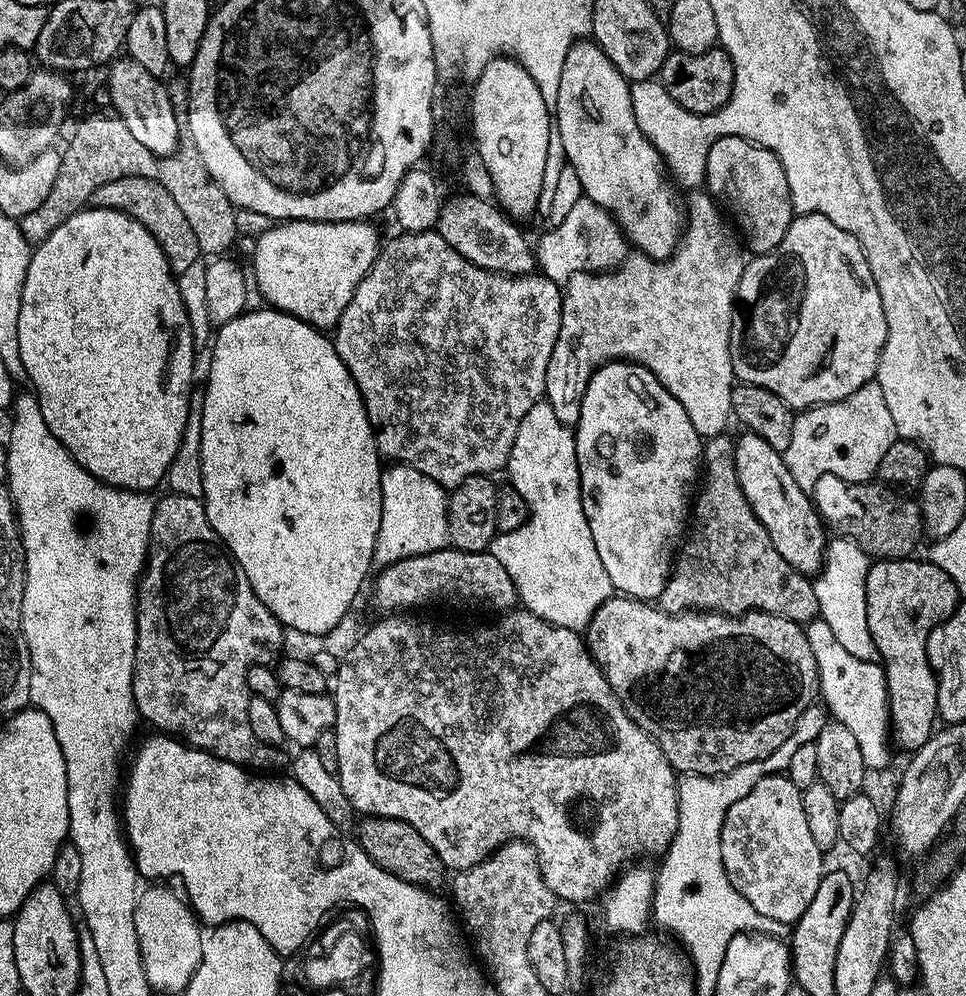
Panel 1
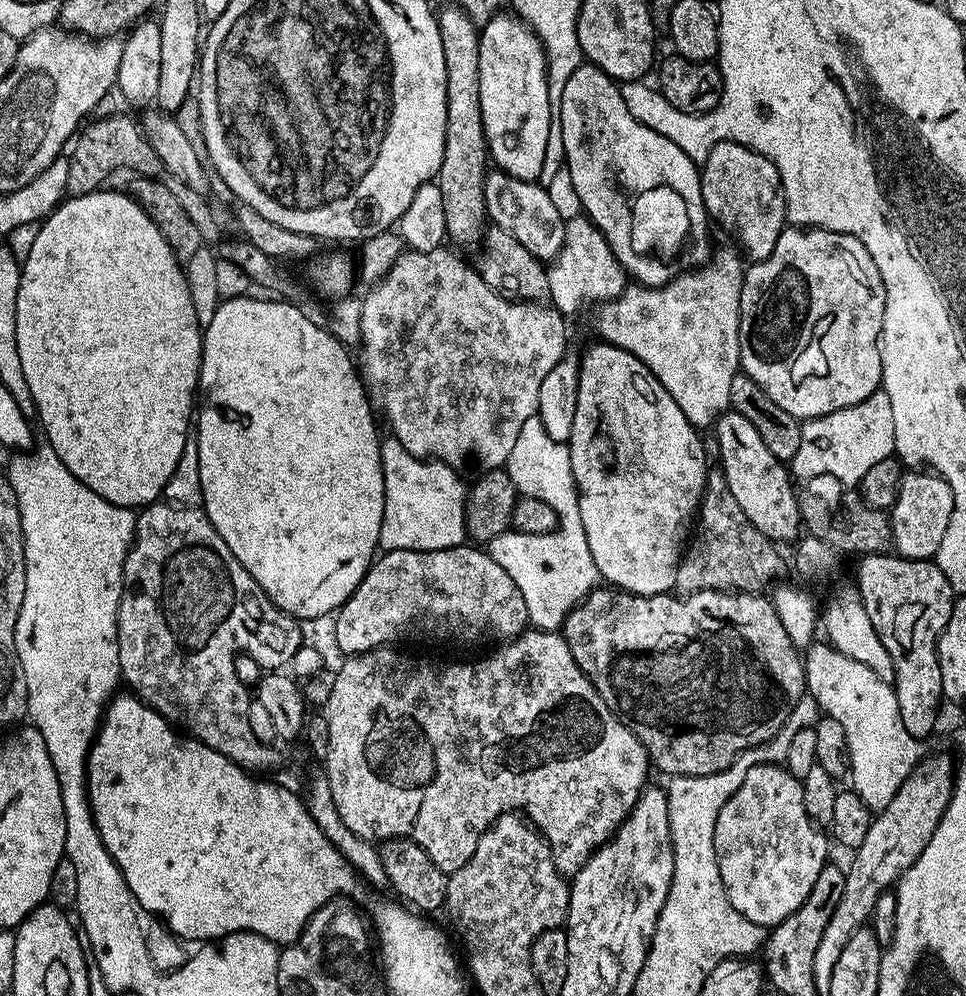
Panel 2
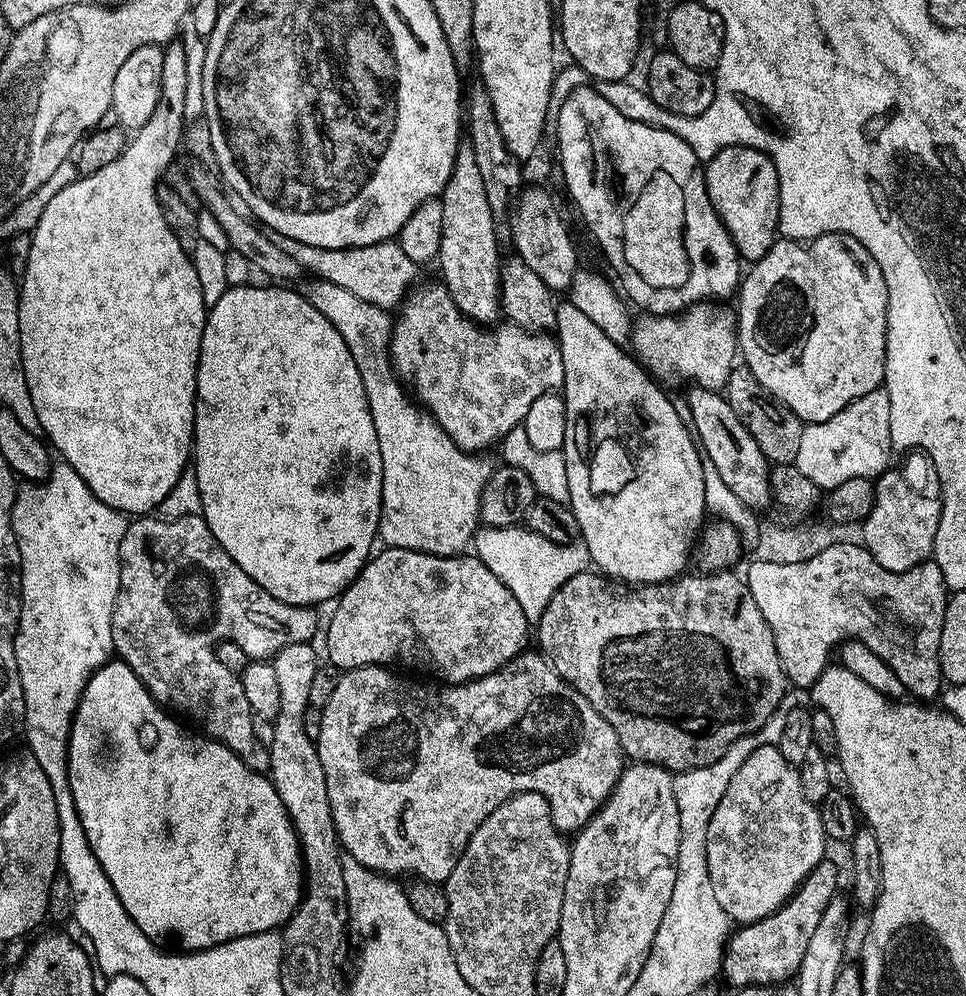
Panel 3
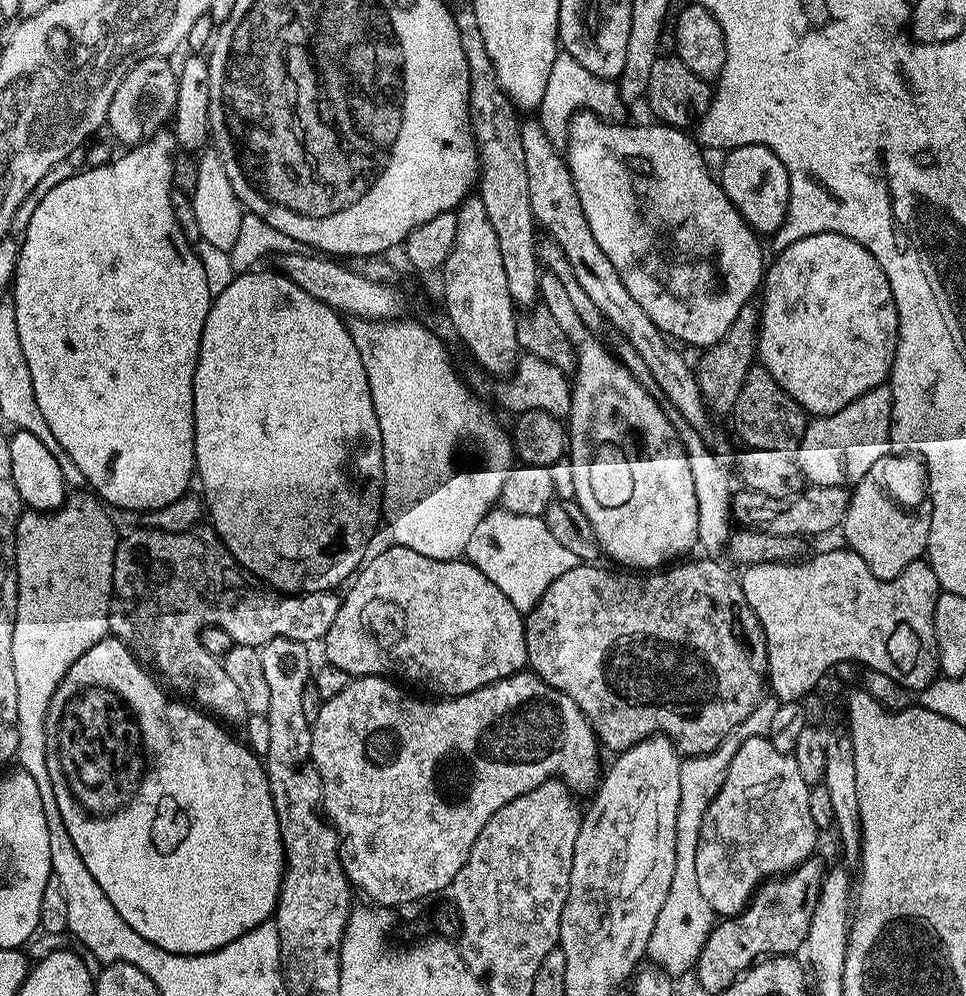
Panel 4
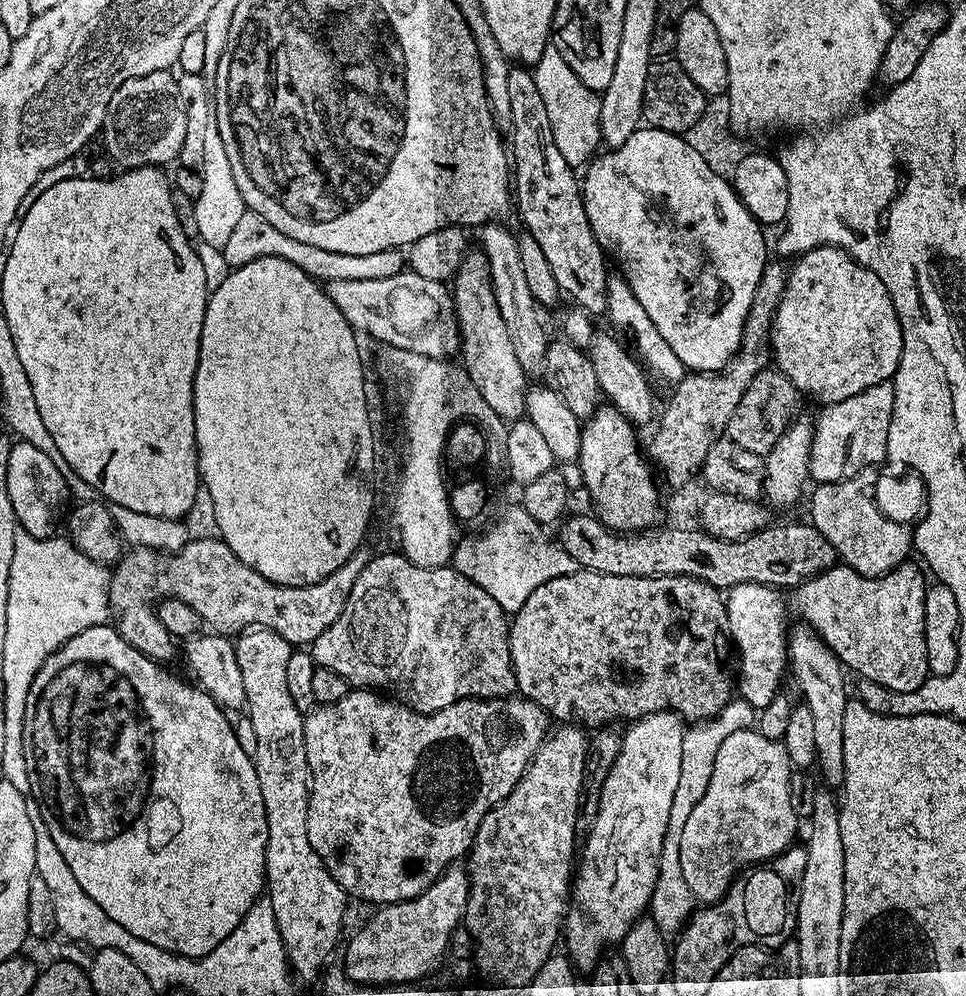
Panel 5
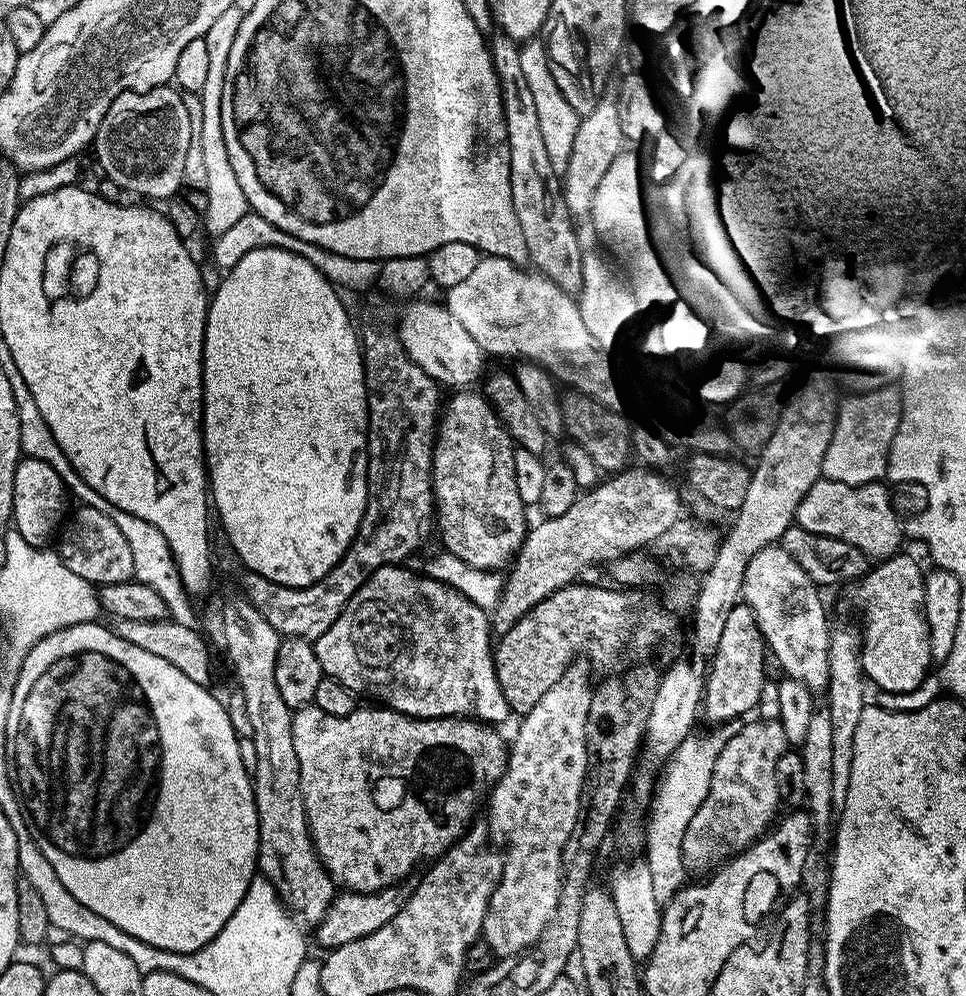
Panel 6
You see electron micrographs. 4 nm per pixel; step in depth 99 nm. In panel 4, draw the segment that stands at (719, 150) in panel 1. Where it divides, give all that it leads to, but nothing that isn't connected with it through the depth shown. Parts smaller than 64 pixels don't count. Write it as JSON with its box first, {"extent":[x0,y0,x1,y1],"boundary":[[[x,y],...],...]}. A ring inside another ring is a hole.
{"extent":[719,144,790,234],"boundary":[[[747,144],[741,148],[733,148],[727,153],[724,166],[719,176],[719,186],[727,198],[740,211],[745,223],[758,234],[768,232],[774,234],[784,225],[788,218],[788,203],[790,202],[790,178],[786,166],[766,146]]]}

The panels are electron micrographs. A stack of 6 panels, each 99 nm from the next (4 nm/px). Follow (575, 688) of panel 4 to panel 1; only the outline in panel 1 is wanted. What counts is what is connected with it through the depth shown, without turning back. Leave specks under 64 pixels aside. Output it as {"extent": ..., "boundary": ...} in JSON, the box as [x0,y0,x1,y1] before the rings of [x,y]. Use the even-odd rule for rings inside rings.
{"extent":[586,594,820,776],"boundary":[[[613,594],[598,606],[586,629],[588,653],[602,670],[606,682],[610,682],[610,690],[624,707],[624,712],[632,721],[660,747],[662,754],[670,762],[677,774],[693,776],[721,776],[730,770],[738,770],[738,766],[746,766],[746,762],[758,762],[786,741],[794,730],[795,723],[802,712],[811,704],[817,703],[820,696],[820,675],[818,662],[814,658],[814,650],[810,650],[808,633],[799,624],[769,612],[745,612],[743,616],[725,616],[721,612],[665,612],[663,608],[652,602],[634,600],[631,596]]]}

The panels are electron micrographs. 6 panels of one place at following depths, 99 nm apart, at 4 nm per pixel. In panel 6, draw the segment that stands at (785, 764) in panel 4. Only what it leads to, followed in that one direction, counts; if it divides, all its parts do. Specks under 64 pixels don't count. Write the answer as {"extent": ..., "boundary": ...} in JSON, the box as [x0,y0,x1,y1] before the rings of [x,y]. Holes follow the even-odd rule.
{"extent":[682,720,790,878],"boundary":[[[753,720],[753,724],[741,723],[722,746],[714,762],[710,790],[698,814],[690,818],[686,834],[682,834],[684,870],[691,875],[693,872],[696,875],[693,877],[704,878],[721,868],[733,856],[756,843],[778,819],[782,799],[775,770],[778,760],[789,751],[790,745],[777,721]]]}

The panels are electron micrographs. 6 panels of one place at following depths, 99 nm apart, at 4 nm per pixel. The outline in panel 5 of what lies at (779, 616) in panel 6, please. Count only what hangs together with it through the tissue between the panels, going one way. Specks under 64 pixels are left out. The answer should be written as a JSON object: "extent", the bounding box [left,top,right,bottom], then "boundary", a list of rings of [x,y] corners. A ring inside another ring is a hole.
{"extent":[788,626,850,790],"boundary":[[[800,626],[793,631],[788,644],[790,672],[796,675],[796,684],[800,687],[802,702],[814,717],[816,731],[816,764],[824,774],[829,789],[840,790],[844,786],[846,774],[846,754],[844,753],[844,727],[846,726],[846,710],[850,693],[844,685],[846,669],[840,663],[830,646],[811,628]]]}

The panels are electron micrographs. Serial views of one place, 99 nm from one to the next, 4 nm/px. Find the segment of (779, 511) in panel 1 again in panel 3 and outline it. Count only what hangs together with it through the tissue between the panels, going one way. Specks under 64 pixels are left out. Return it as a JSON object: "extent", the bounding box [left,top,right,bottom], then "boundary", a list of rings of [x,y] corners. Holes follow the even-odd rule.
{"extent":[687,385,773,512],"boundary":[[[696,385],[687,390],[690,412],[688,416],[701,451],[712,460],[721,479],[740,502],[755,512],[762,512],[762,509],[768,504],[771,505],[773,501],[770,482],[771,463],[737,418],[725,395],[715,389]]]}

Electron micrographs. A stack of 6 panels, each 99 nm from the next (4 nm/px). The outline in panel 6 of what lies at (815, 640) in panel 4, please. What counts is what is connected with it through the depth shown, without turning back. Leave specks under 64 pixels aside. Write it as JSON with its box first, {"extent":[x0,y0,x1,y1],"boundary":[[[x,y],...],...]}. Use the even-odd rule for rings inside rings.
{"extent":[702,554,934,726],"boundary":[[[897,554],[888,557],[887,560],[877,563],[861,580],[857,580],[854,587],[851,589],[852,600],[860,607],[860,612],[864,615],[864,628],[862,627],[862,643],[860,645],[860,661],[864,667],[864,675],[869,681],[872,680],[877,685],[875,686],[882,692],[912,692],[925,680],[930,674],[930,666],[933,667],[934,661],[930,654],[930,630],[926,622],[926,610],[924,609],[924,578],[926,575],[925,569],[920,569],[920,564],[912,556],[904,556],[905,554]],[[741,602],[734,610],[730,610],[730,618],[726,618],[726,627],[722,630],[722,642],[718,642],[716,655],[710,661],[708,678],[704,682],[704,699],[702,701],[703,719],[713,720],[713,725],[719,726],[735,721],[735,716],[744,716],[756,712],[758,698],[762,698],[762,686],[766,679],[764,673],[764,656],[766,660],[766,641],[760,628],[756,625],[754,614],[748,605]]]}

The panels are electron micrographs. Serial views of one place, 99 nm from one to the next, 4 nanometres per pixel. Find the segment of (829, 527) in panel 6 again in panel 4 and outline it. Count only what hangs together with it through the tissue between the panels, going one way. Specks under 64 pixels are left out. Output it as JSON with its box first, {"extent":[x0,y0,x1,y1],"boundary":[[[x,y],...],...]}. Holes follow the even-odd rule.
{"extent":[842,477,930,580],"boundary":[[[863,477],[854,485],[848,498],[848,509],[844,515],[842,531],[845,545],[851,548],[854,554],[858,554],[858,558],[862,558],[862,562],[866,562],[866,566],[870,570],[870,574],[874,574],[874,578],[893,580],[898,578],[898,574],[902,574],[902,570],[906,570],[906,566],[910,566],[910,562],[915,561],[912,556],[917,558],[917,560],[920,559],[916,552],[919,552],[921,556],[925,555],[920,551],[920,548],[927,552],[928,543],[925,542],[924,536],[930,538],[930,516],[904,516],[907,511],[905,507],[896,512],[896,509],[900,506],[896,505],[892,508],[895,501],[888,504],[891,497],[884,500],[888,493],[880,496],[880,492],[876,492],[878,483],[880,483],[880,480],[875,482],[875,484],[868,484],[868,480]]]}

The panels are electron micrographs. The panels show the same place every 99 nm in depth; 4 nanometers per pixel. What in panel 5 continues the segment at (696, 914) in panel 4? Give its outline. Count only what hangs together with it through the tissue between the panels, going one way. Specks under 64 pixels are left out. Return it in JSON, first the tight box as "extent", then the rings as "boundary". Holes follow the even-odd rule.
{"extent":[650,698,757,926],"boundary":[[[736,698],[733,699],[731,704],[727,704],[722,709],[719,716],[703,721],[699,726],[693,727],[696,728],[693,732],[691,729],[684,733],[682,774],[678,778],[678,790],[674,794],[674,806],[670,810],[668,836],[664,839],[664,850],[663,854],[660,855],[660,876],[656,879],[656,888],[652,891],[650,905],[651,911],[658,917],[661,925],[677,924],[677,926],[683,926],[688,923],[693,915],[692,891],[690,886],[686,886],[686,878],[682,874],[682,866],[680,865],[682,826],[686,826],[686,818],[690,818],[690,810],[694,810],[694,806],[698,806],[698,798],[702,798],[702,794],[706,794],[706,786],[710,786],[710,778],[716,765],[716,755],[724,739],[740,728],[749,727],[757,719],[757,716],[757,709],[749,706],[744,699]]]}

